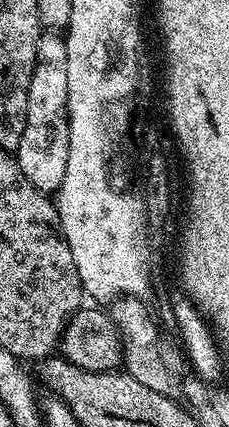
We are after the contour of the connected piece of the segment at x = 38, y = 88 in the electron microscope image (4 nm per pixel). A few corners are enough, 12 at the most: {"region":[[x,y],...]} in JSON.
{"region":[[38,39],[20,171],[53,194],[68,171],[68,55]]}

